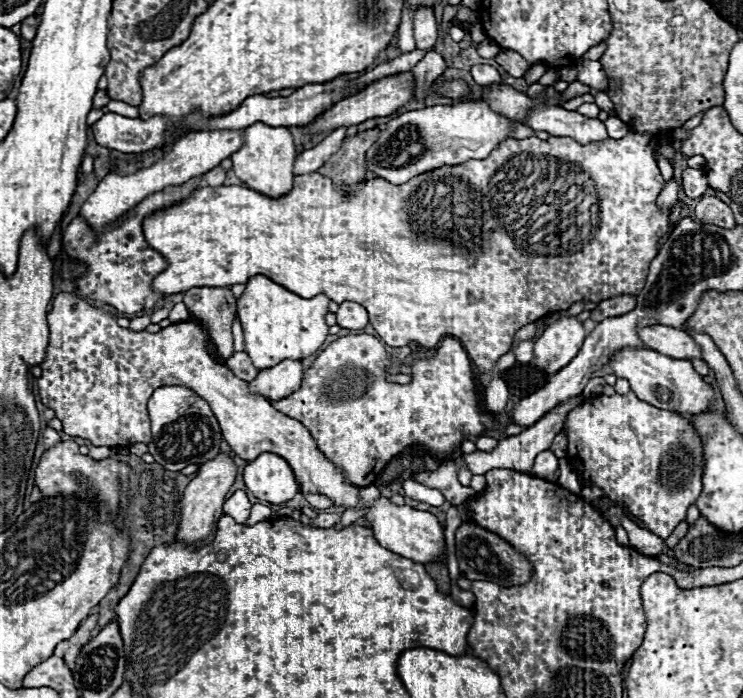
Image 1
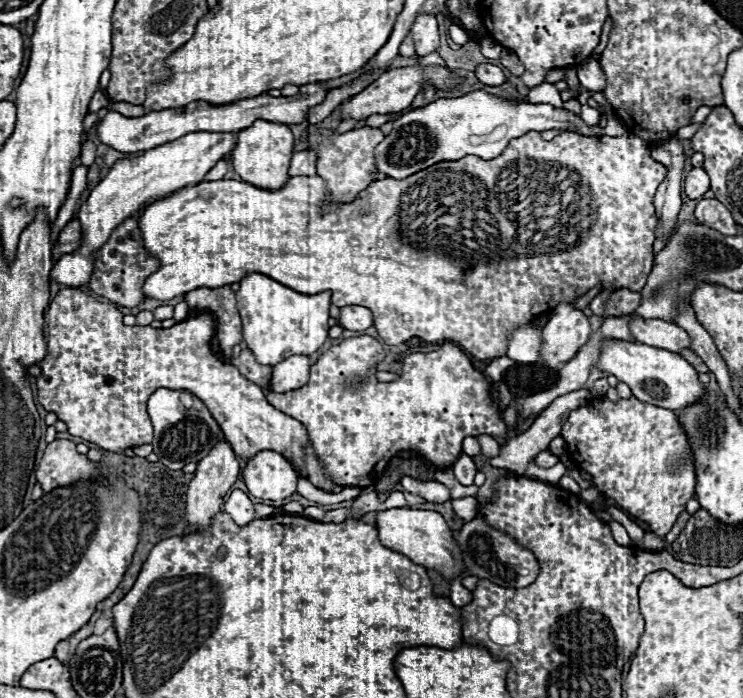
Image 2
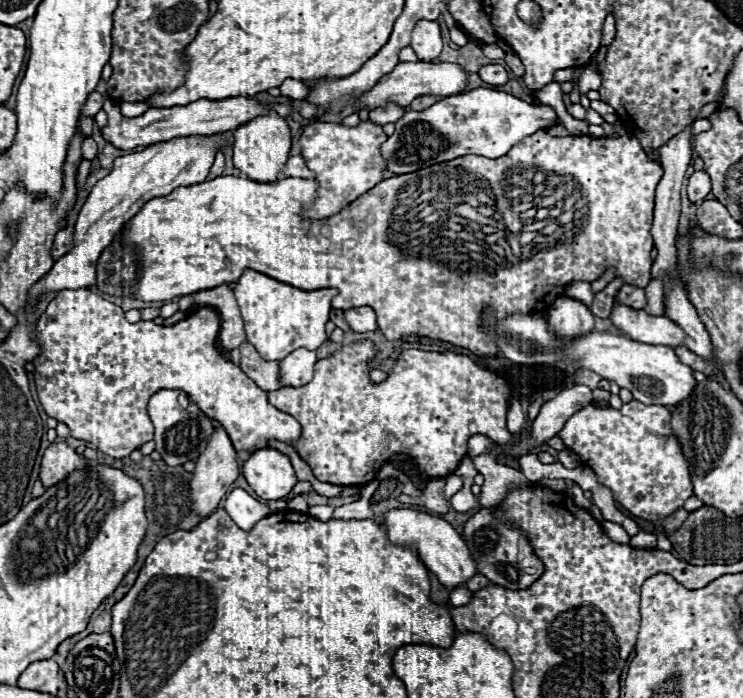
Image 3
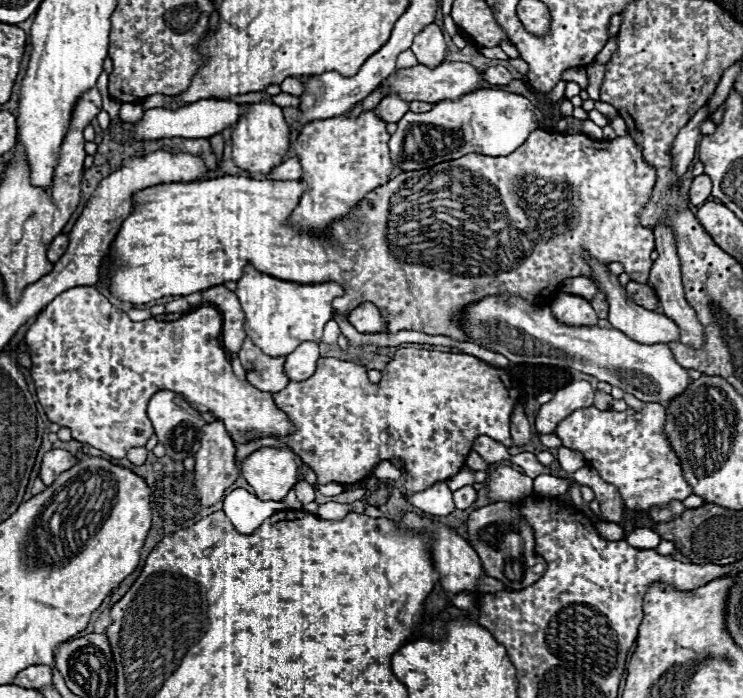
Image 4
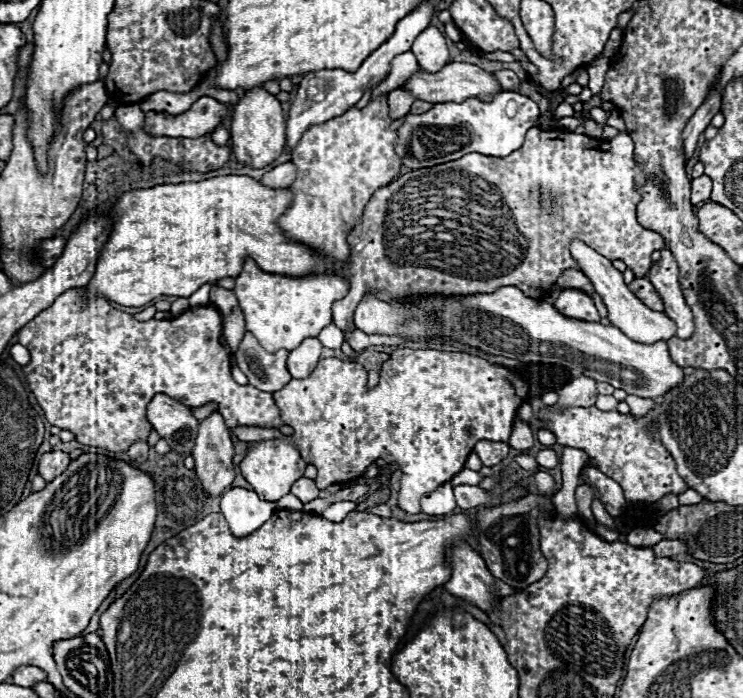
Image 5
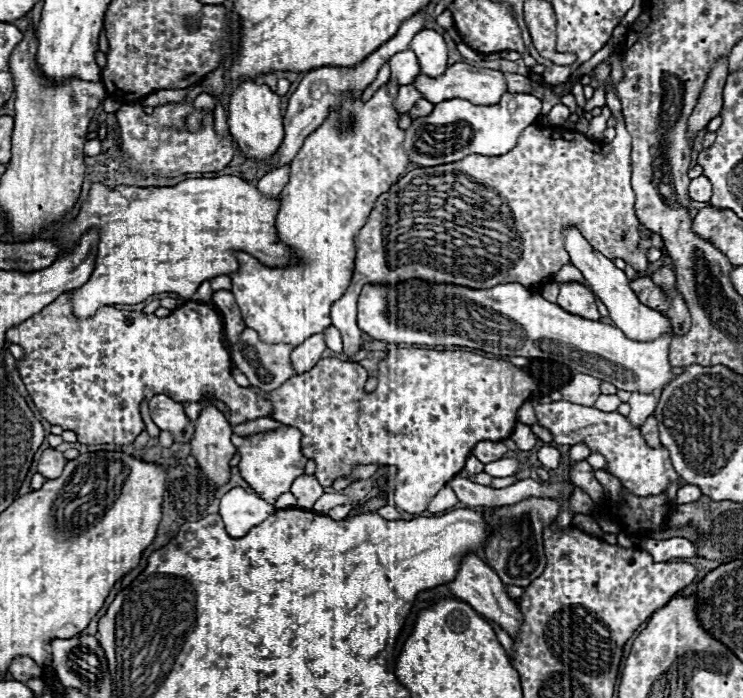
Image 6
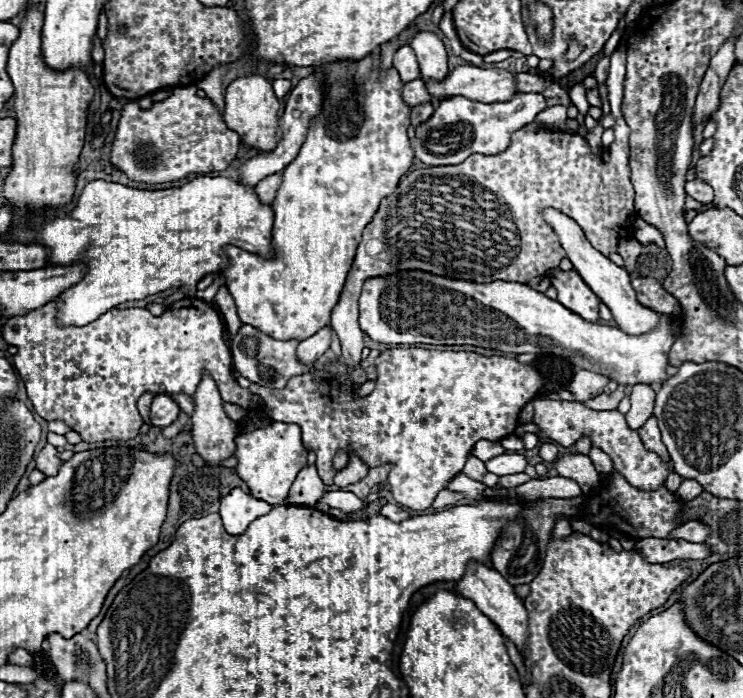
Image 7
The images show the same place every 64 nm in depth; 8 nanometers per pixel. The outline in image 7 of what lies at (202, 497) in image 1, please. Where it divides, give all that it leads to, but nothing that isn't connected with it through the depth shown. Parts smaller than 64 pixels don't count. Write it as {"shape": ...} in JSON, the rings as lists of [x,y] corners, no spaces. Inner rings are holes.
{"shape":[[[204,372],[196,392],[194,392],[194,412],[190,418],[192,424],[192,438],[196,452],[210,464],[210,466],[220,466],[222,460],[230,458],[234,454],[234,438],[236,438],[236,422],[232,422],[226,412],[224,412],[224,400],[220,398],[220,392],[216,388],[216,382]]]}

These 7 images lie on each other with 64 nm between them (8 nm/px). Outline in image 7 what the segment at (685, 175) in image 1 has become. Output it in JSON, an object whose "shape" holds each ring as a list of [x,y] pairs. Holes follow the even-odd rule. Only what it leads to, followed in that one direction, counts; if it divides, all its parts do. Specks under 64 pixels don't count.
{"shape":[[[690,180],[690,182],[686,182],[686,192],[688,192],[688,196],[692,196],[694,200],[698,200],[698,202],[702,202],[702,204],[710,204],[710,202],[714,200],[712,188],[710,188],[708,184],[700,182],[700,180]]]}

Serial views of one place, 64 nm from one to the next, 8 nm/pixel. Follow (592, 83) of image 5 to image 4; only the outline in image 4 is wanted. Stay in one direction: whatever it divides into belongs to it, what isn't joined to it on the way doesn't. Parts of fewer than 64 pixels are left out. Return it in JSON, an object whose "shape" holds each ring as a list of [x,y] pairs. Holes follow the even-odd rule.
{"shape":[[[594,62],[586,67],[586,71],[589,77],[589,84],[586,91],[590,99],[598,101],[600,97],[600,87],[605,73],[605,64]]]}

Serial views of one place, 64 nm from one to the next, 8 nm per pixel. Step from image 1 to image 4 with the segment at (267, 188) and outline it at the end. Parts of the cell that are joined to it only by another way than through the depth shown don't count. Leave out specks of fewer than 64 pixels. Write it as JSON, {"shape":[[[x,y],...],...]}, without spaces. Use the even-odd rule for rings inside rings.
{"shape":[[[260,100],[254,104],[246,102],[242,106],[244,106],[244,112],[232,128],[232,160],[242,170],[268,174],[278,164],[282,164],[282,156],[288,152],[290,126],[282,116],[282,108],[272,100]]]}

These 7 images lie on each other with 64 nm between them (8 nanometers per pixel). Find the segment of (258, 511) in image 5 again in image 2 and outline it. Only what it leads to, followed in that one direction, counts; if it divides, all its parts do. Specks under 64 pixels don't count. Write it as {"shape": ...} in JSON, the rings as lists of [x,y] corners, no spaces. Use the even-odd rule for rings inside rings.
{"shape":[[[234,490],[230,494],[230,498],[224,502],[224,512],[228,512],[238,526],[246,526],[256,518],[254,502],[242,490]]]}

